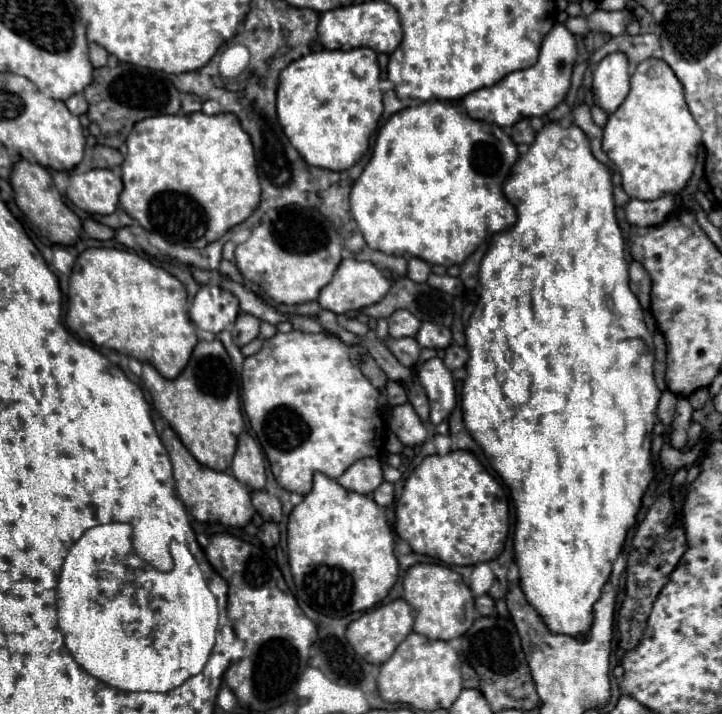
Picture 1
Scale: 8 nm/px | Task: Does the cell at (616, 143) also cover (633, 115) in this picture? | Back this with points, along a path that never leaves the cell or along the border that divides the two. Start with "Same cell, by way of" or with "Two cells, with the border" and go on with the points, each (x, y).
Same cell, by way of (616, 138), (625, 126)

